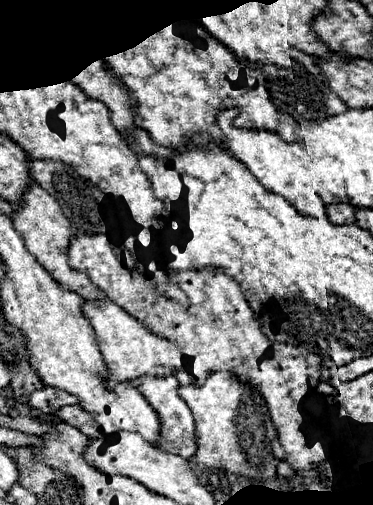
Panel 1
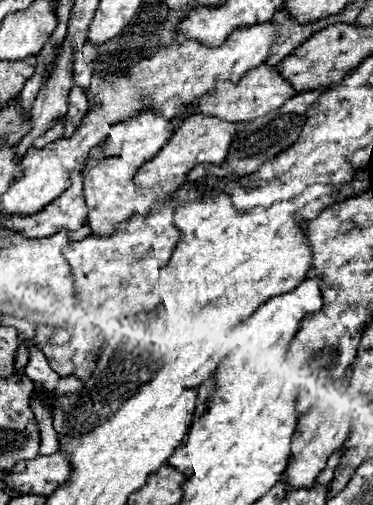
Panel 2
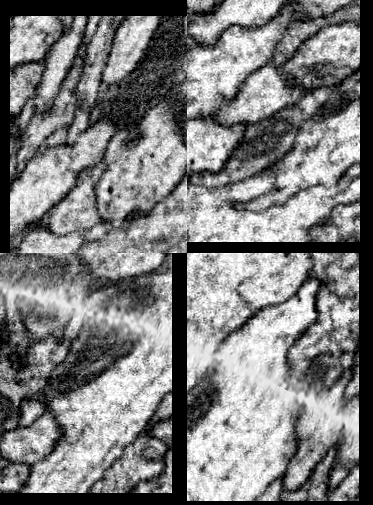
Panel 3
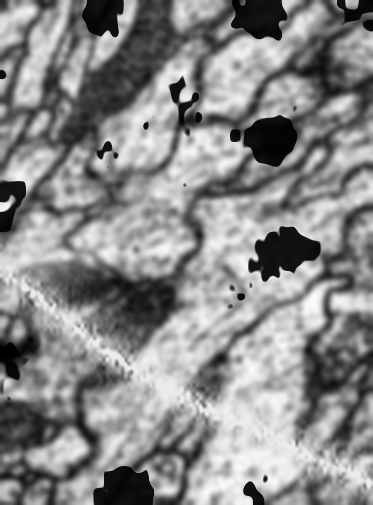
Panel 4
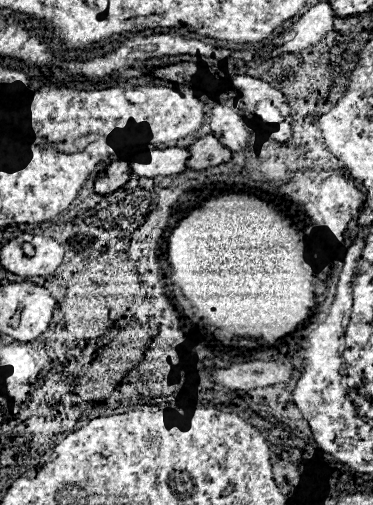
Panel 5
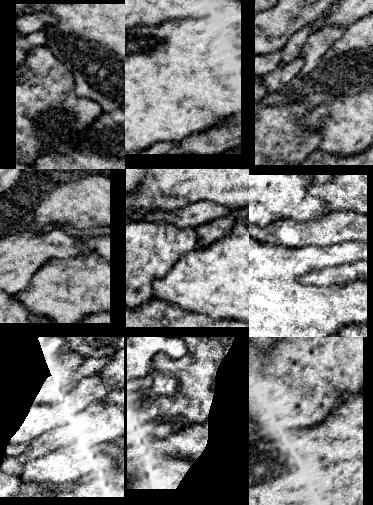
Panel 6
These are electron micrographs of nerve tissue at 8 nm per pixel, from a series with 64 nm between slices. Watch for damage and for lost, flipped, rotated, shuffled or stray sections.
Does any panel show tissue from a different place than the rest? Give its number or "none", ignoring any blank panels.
5

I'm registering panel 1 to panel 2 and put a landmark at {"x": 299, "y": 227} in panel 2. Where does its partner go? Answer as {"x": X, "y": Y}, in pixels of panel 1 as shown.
{"x": 157, "y": 142}

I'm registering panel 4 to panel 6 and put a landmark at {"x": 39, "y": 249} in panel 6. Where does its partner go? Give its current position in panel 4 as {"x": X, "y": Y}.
{"x": 192, "y": 58}

